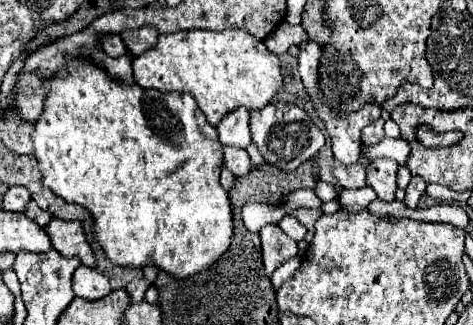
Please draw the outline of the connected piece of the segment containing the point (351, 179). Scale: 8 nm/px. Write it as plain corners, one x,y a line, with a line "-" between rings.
362,155
362,165
352,165
352,167
336,165
334,167
334,177
338,179
338,183
344,189
366,187
366,165
370,165
370,161

